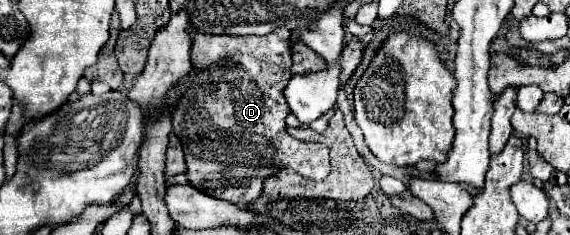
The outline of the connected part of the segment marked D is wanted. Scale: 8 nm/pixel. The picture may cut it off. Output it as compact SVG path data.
M276 29L270 35L192 35L192 67L206 67L214 75L216 95L206 95L204 91L188 91L180 99L180 107L172 115L172 129L182 141L186 155L186 177L192 187L204 191L210 197L230 201L234 205L248 205L256 201L262 193L262 183L278 169L294 169L306 179L322 181L330 173L328 147L324 143L306 143L290 137L286 133L286 115L290 107L282 95L288 79L292 77L290 67L290 31Z

